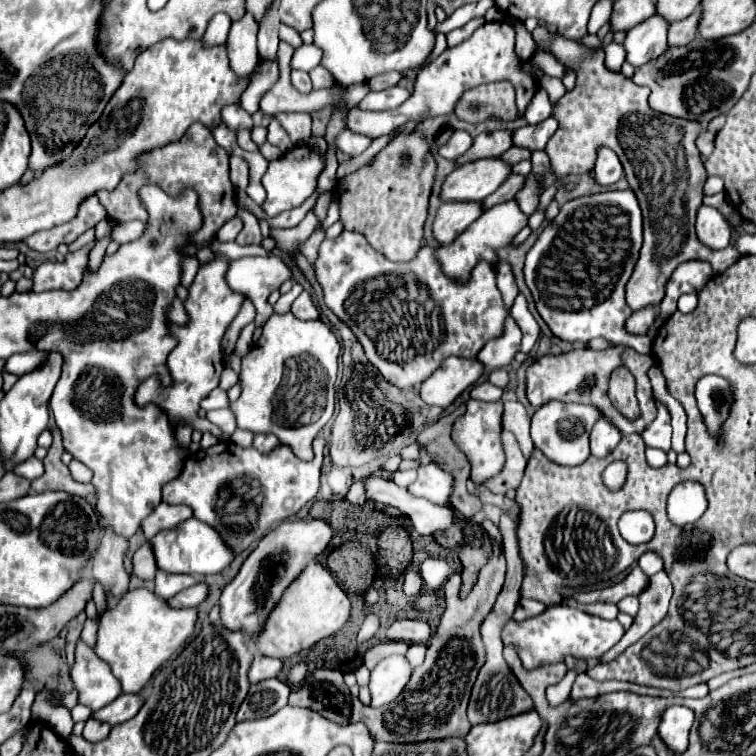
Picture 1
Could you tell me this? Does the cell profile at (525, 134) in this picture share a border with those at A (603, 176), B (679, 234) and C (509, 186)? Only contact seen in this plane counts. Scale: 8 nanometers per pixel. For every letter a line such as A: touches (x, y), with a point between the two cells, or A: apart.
A: apart
B: touches (555, 132)
C: apart

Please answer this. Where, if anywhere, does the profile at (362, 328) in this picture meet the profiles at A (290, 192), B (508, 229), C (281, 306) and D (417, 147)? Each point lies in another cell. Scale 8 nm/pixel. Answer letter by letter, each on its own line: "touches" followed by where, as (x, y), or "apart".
A: apart
B: touches (455, 278)
C: apart
D: touches (381, 252)

